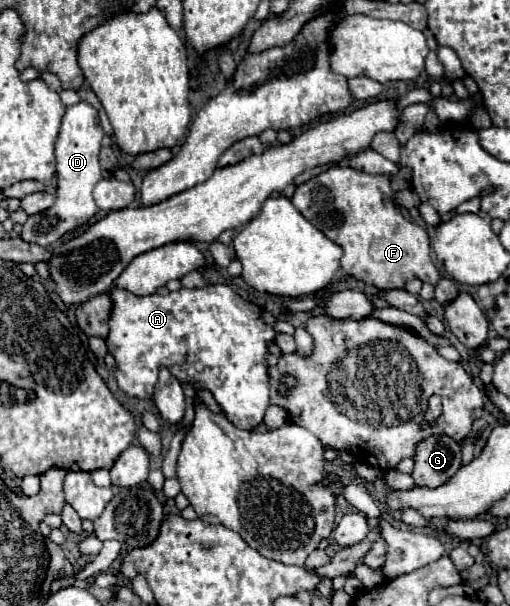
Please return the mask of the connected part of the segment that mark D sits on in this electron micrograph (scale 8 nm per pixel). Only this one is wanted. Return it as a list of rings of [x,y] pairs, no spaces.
[[[79,101],[77,105],[69,105],[65,109],[59,139],[55,145],[57,175],[59,175],[55,205],[49,211],[43,211],[41,215],[29,217],[27,223],[23,225],[21,239],[29,243],[37,243],[41,247],[51,245],[65,233],[87,223],[97,213],[97,205],[93,201],[93,187],[103,179],[103,173],[99,167],[99,149],[101,149],[103,135],[105,133],[99,123],[99,113],[93,105]]]

